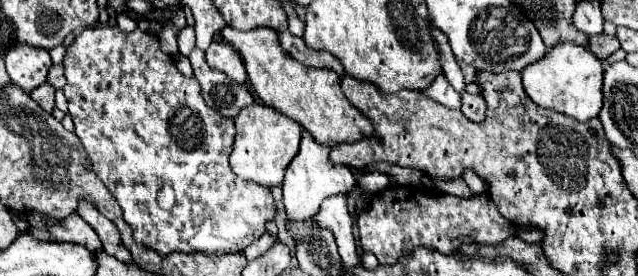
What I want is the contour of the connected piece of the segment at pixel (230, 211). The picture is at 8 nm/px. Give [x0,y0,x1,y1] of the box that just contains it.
[63,25,275,253]

